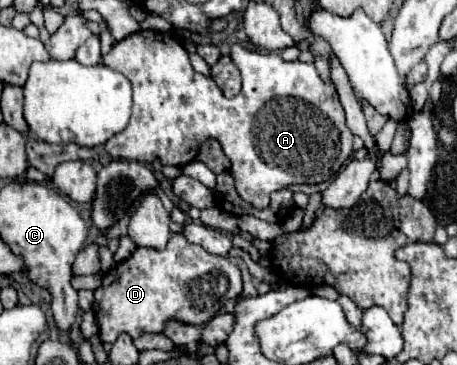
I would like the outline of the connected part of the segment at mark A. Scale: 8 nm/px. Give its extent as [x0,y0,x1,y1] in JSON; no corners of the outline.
[102,30,352,208]

